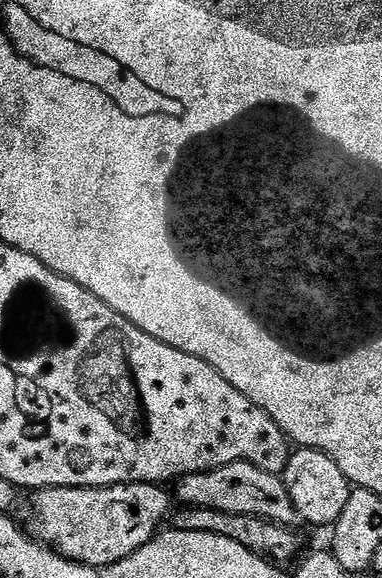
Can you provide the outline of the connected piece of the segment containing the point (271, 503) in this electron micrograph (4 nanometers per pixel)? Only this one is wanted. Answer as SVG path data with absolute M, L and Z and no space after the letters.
M247 461L228 463L224 467L216 467L199 473L189 473L177 478L179 502L183 506L215 509L246 517L259 517L278 525L294 527L300 518L296 503L292 503L292 495L288 495L288 487L277 473L269 473Z

